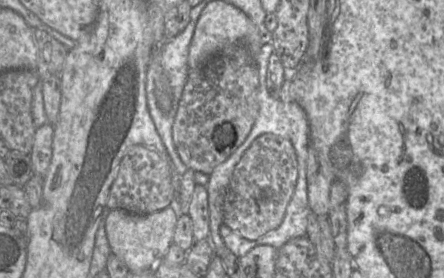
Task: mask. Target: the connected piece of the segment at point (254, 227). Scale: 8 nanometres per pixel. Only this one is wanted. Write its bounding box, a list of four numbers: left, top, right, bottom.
[223,135,297,241]

